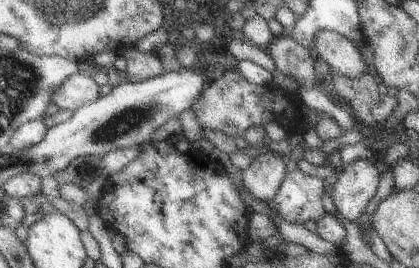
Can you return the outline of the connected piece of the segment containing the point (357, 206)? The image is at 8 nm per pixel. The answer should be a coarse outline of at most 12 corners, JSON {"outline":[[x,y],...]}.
{"outline":[[353,160],[330,190],[341,218],[356,222],[374,198],[382,171]]}

